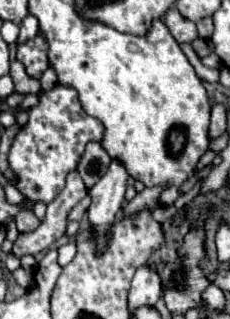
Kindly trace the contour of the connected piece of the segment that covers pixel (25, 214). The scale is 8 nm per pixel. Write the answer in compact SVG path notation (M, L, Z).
M22 209L22 211L16 215L16 225L18 225L18 231L20 231L20 233L32 233L32 231L40 225L40 221L38 221L38 217L36 217L32 211Z

